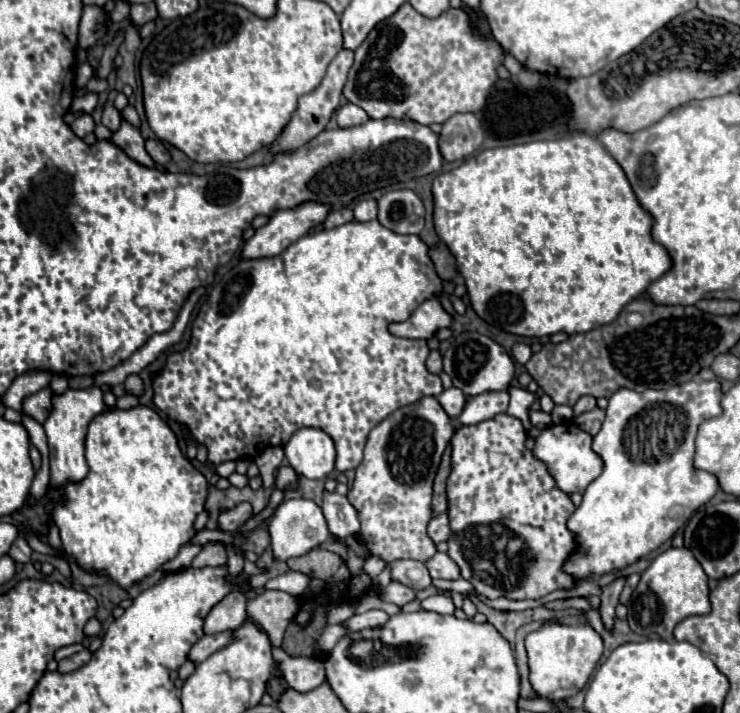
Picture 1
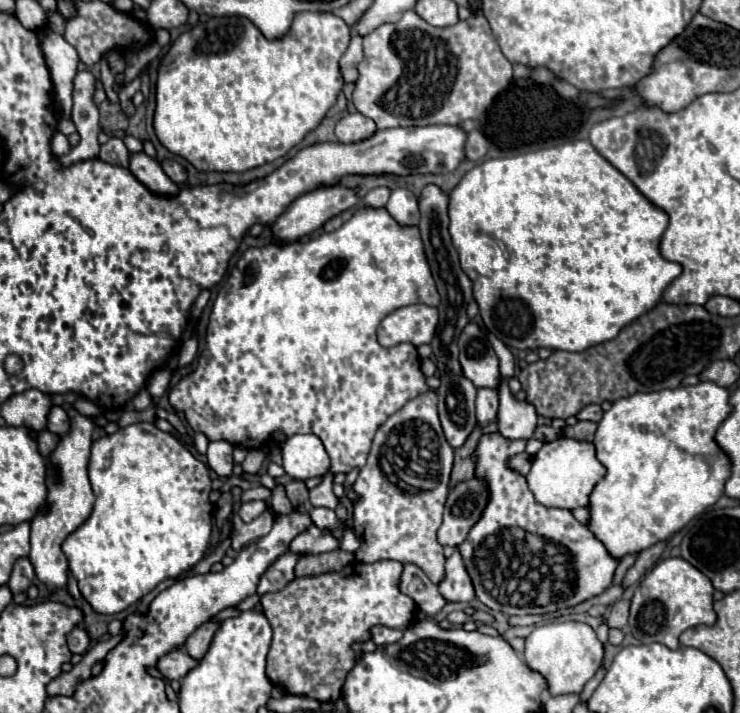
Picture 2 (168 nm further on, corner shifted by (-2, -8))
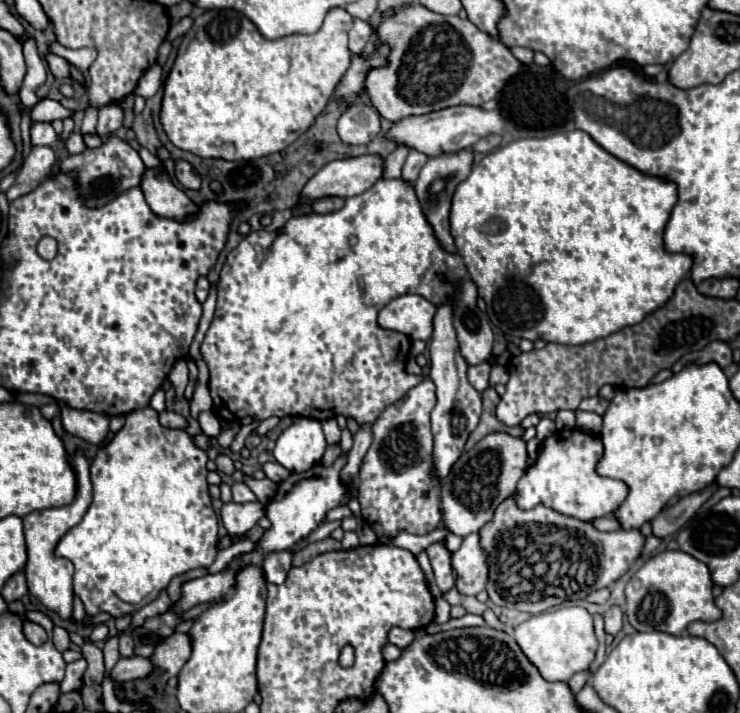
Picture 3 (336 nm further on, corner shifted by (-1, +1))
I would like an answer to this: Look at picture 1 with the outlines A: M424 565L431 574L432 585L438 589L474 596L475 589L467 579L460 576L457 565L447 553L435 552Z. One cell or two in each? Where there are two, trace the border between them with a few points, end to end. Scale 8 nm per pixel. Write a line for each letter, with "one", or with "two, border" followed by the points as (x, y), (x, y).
A: two, border (459, 577), (455, 579), (432, 579)

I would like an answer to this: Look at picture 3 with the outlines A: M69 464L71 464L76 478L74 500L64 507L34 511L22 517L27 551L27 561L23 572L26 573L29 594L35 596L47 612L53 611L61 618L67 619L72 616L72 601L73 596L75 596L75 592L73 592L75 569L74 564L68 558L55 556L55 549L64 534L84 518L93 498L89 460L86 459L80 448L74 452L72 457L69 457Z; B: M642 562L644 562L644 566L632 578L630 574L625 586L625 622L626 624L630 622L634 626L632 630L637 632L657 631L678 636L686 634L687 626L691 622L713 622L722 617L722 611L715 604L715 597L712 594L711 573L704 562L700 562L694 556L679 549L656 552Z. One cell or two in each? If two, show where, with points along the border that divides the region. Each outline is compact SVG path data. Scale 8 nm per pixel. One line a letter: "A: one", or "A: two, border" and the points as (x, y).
A: one
B: one

